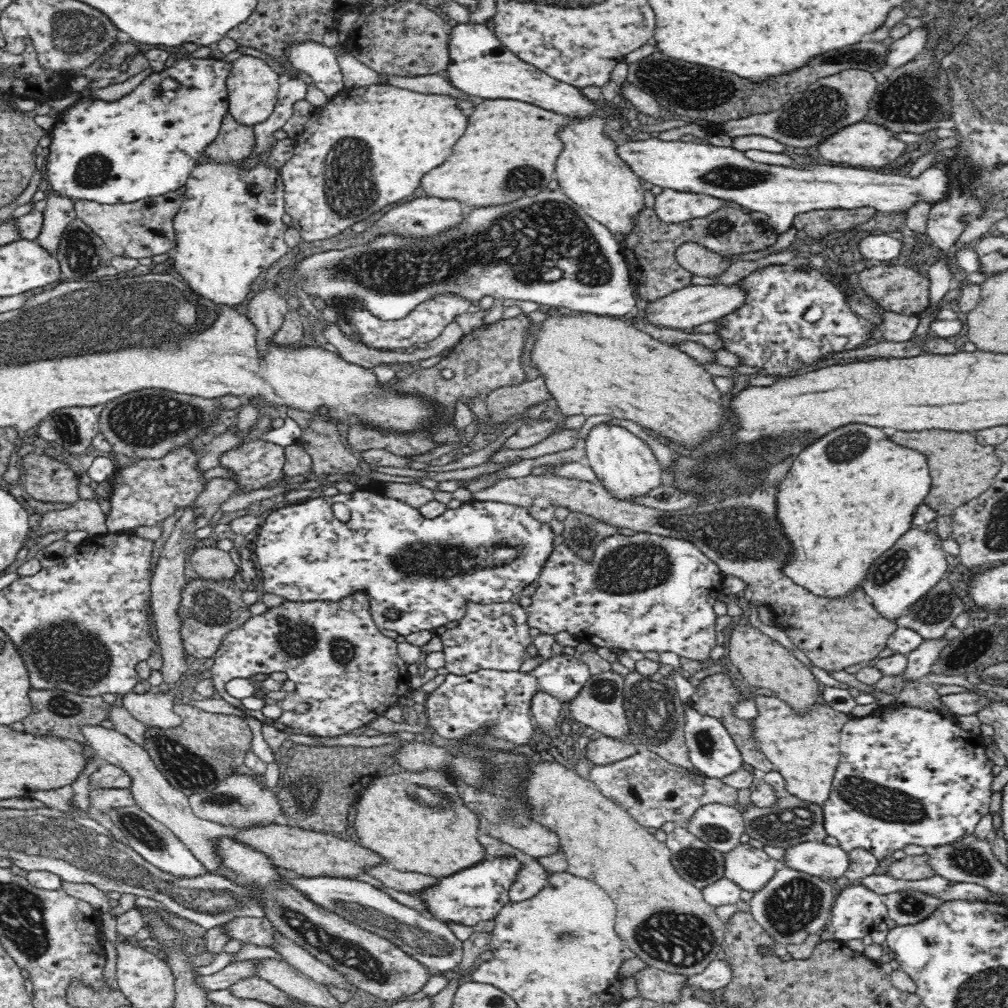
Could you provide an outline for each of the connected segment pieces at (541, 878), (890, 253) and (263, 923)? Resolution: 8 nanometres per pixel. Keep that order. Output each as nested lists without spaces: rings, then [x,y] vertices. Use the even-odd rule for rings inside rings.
[[[527,857],[522,872],[518,874],[516,882],[511,884],[508,902],[522,902],[536,896],[541,888],[547,885],[548,876],[543,867],[534,858]]]
[[[884,233],[880,236],[871,235],[864,238],[859,244],[859,249],[863,260],[868,264],[889,264],[900,256],[904,244],[903,240],[896,240]]]
[[[236,917],[228,924],[228,929],[232,938],[260,948],[277,950],[274,947],[276,946],[275,928],[266,917]]]

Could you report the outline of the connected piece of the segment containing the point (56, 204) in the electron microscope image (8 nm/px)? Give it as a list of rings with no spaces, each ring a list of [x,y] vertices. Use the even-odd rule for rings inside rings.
[[[50,195],[43,211],[43,228],[37,242],[53,256],[60,244],[64,230],[77,218],[76,200],[64,196]]]

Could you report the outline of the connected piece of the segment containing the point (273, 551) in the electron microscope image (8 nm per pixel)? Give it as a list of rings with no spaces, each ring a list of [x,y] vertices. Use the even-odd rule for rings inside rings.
[[[368,490],[354,491],[350,494],[336,494],[330,497],[309,498],[302,502],[295,502],[293,505],[286,505],[275,510],[271,510],[265,518],[264,523],[260,524],[257,532],[257,541],[255,543],[254,558],[260,564],[260,570],[263,576],[263,586],[268,594],[276,594],[286,598],[286,601],[335,601],[348,596],[356,589],[366,589],[370,593],[370,613],[378,628],[387,628],[394,630],[403,636],[419,630],[431,630],[439,626],[444,626],[450,620],[459,620],[466,611],[465,602],[472,601],[476,604],[490,605],[502,602],[510,602],[512,596],[520,592],[525,586],[533,580],[537,580],[540,569],[547,556],[552,552],[552,538],[554,533],[548,527],[548,524],[538,522],[526,508],[520,508],[512,504],[494,501],[477,501],[473,499],[462,503],[456,509],[446,509],[444,514],[433,519],[424,518],[420,511],[407,502],[397,501],[393,498],[386,498],[383,494],[374,493]],[[336,502],[342,502],[350,510],[350,518],[346,522],[340,521],[332,512],[332,505]],[[388,610],[394,610],[396,616],[394,620],[386,616]]]

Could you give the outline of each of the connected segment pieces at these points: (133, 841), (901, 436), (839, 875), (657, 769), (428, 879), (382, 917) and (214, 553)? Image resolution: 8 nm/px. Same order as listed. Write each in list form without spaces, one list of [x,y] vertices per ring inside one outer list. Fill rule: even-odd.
[[[134,802],[132,806],[127,808],[111,811],[108,815],[114,821],[114,827],[117,827],[127,839],[127,845],[144,860],[157,865],[162,872],[174,878],[198,878],[198,876],[206,876],[209,873],[206,865],[196,858],[186,843],[183,843],[164,824],[143,812],[138,803]]]
[[[926,430],[926,432],[894,432],[890,440],[898,446],[912,448],[926,456],[930,470],[930,488],[923,503],[939,516],[950,516],[954,509],[979,497],[993,483],[1000,471],[1000,461],[995,457],[994,446],[982,446],[974,440],[972,434],[956,434],[944,430]]]
[[[801,842],[784,848],[780,865],[792,870],[808,873],[810,876],[836,878],[843,881],[844,871],[848,868],[848,852],[844,852],[839,846],[832,847],[825,843]]]
[[[641,749],[635,756],[626,758],[621,762],[610,765],[596,765],[590,770],[591,780],[601,790],[601,793],[614,804],[623,806],[632,816],[632,819],[642,827],[661,828],[666,822],[674,822],[677,826],[688,824],[690,816],[705,804],[720,802],[726,805],[736,806],[737,792],[721,782],[721,779],[705,777],[699,772],[690,774],[687,770],[674,766],[660,756]]]
[[[380,864],[376,868],[370,868],[368,872],[372,877],[378,878],[386,887],[404,892],[410,896],[420,897],[426,888],[432,888],[439,882],[439,878],[419,872],[401,871],[394,869],[390,864]]]
[[[292,875],[284,878],[284,881],[298,887],[318,905],[339,914],[348,922],[389,940],[406,955],[427,968],[444,972],[444,970],[452,970],[461,965],[463,942],[454,937],[442,920],[419,913],[398,902],[382,889],[358,879],[344,877],[303,877],[298,879],[296,875]]]
[[[198,546],[186,557],[188,566],[198,572],[200,577],[210,580],[232,580],[238,569],[228,553],[215,546]]]

